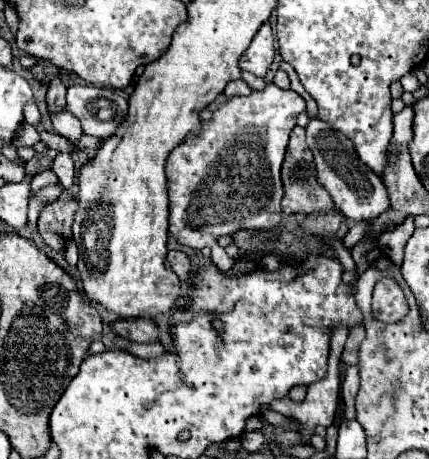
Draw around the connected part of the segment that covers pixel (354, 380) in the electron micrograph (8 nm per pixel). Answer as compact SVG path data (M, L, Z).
M348 366L344 373L344 379L341 383L340 394L344 400L344 408L346 408L346 418L352 420L356 418L356 410L354 410L354 400L360 388L360 376L358 376L358 368L356 366Z

